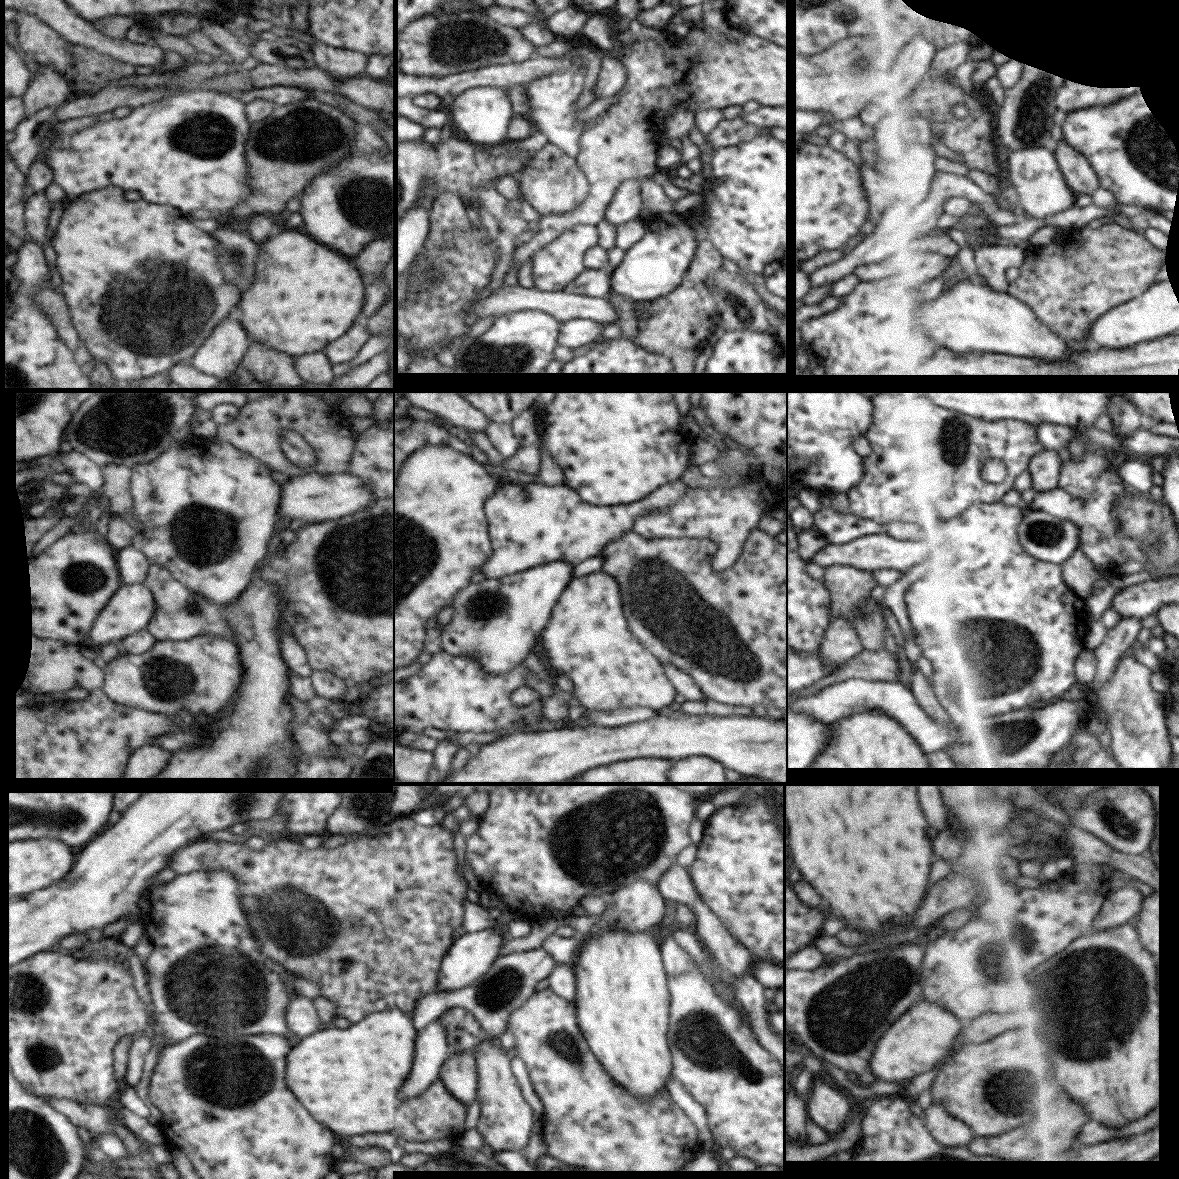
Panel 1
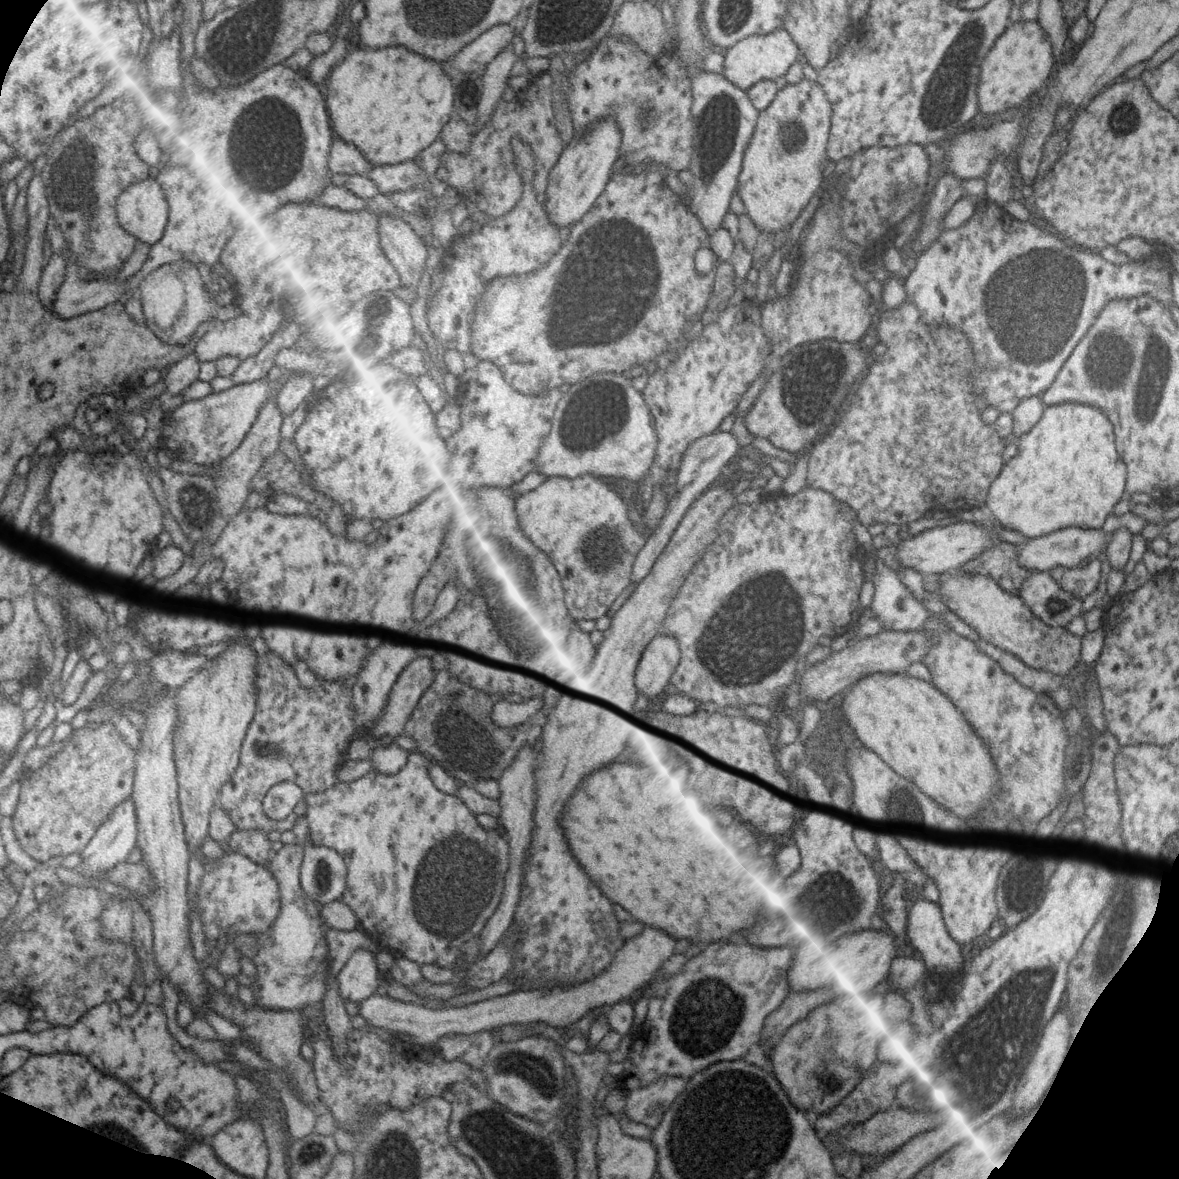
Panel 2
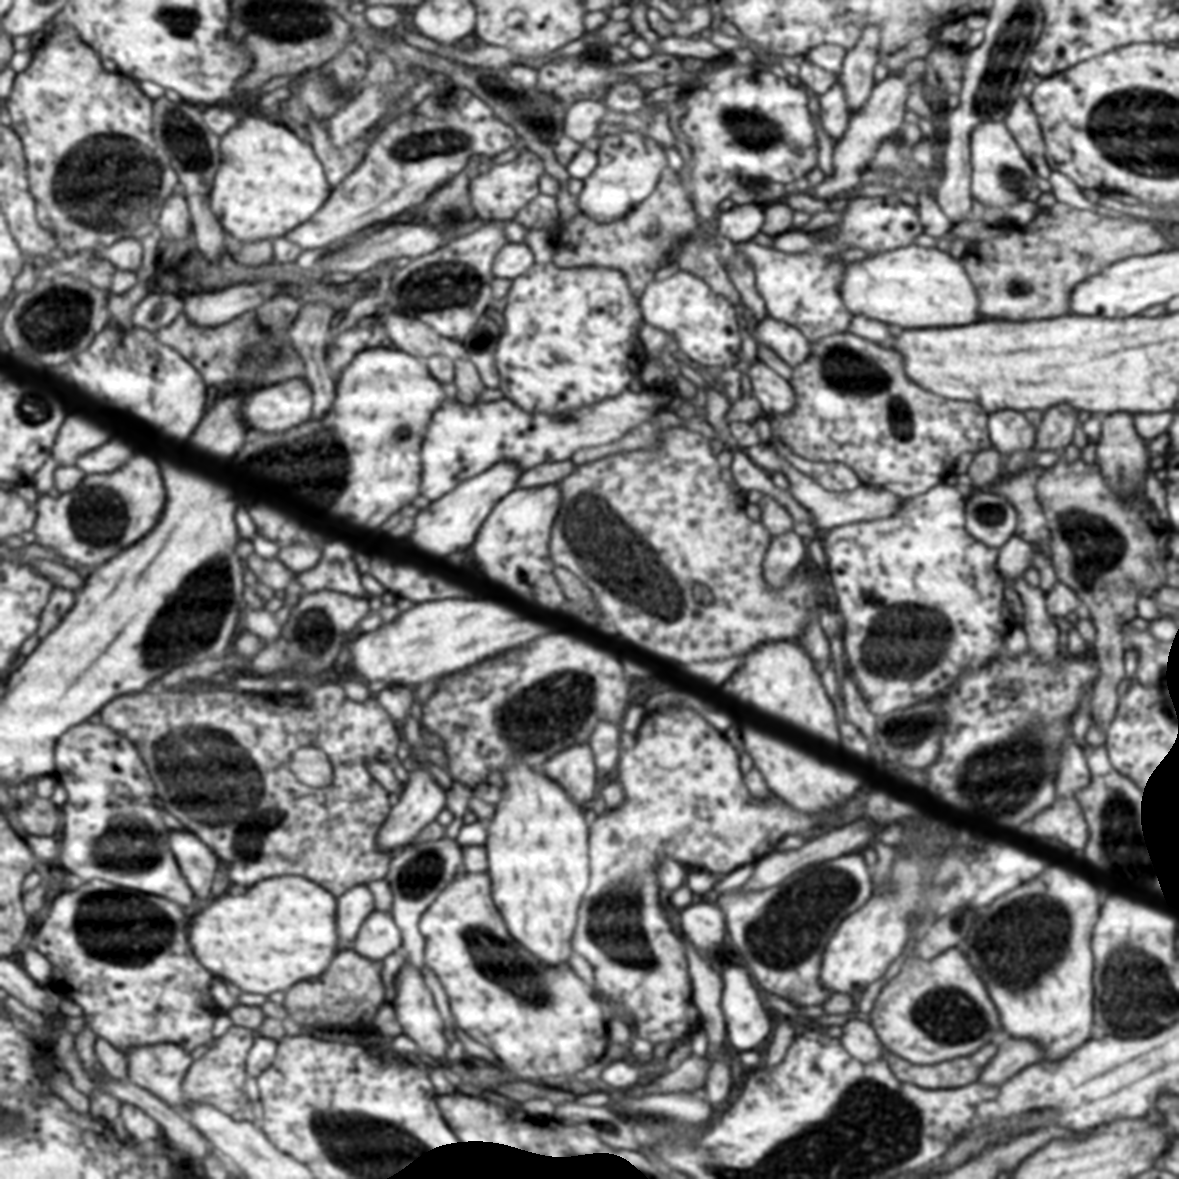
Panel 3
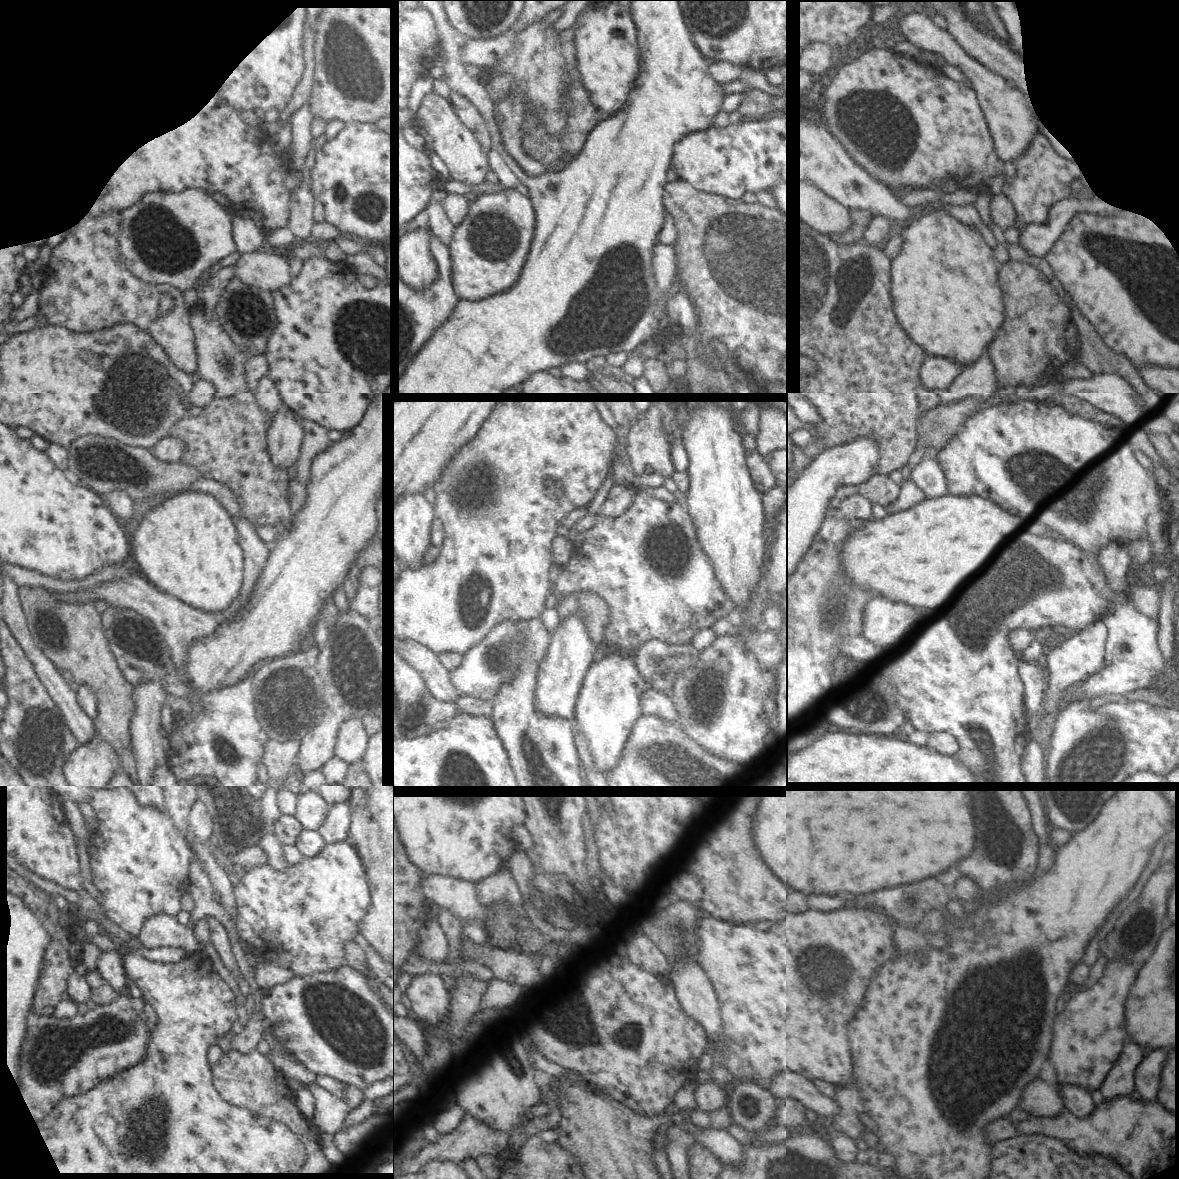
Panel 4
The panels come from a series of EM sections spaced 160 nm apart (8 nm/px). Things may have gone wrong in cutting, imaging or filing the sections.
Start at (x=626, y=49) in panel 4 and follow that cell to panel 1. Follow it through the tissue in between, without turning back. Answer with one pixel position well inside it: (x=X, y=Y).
(x=16, y=870)

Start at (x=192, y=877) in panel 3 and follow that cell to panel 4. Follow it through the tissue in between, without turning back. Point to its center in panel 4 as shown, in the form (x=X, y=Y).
(x=808, y=203)

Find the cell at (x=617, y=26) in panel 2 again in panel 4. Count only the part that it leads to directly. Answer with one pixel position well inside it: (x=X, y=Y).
(x=270, y=272)

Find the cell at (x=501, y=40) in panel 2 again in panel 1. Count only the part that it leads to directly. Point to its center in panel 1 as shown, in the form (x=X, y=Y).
(x=224, y=354)

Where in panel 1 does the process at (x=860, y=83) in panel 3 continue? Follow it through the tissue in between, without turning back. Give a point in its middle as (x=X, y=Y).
(x=916, y=59)

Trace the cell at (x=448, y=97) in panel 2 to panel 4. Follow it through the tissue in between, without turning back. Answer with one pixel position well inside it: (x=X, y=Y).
(x=189, y=546)

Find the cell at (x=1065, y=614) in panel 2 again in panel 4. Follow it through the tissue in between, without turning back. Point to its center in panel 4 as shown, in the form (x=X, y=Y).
(x=974, y=384)

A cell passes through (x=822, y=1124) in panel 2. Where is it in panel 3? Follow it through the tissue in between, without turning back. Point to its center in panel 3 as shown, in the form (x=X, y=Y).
(x=955, y=1074)

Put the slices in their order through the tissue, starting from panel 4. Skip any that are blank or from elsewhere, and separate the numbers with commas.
4, 3, 1, 2

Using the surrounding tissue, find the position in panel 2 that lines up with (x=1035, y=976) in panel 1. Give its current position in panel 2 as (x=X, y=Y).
(x=718, y=1069)

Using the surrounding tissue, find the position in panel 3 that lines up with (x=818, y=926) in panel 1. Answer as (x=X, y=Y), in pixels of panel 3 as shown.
(x=760, y=832)

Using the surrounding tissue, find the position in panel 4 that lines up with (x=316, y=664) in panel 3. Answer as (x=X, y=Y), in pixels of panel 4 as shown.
(x=699, y=406)

